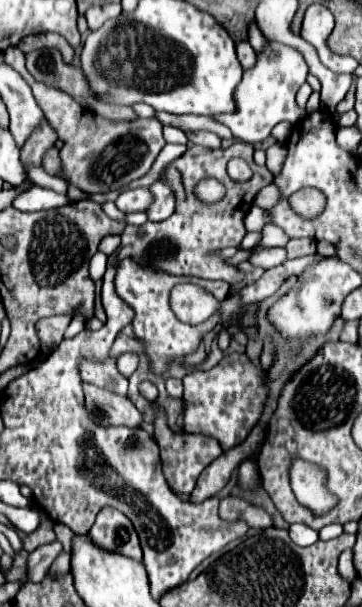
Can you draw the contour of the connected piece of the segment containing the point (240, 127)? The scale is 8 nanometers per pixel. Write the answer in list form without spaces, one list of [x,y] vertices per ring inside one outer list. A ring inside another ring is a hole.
[[[271,42],[263,54],[257,54],[257,64],[251,70],[243,72],[243,80],[233,94],[235,112],[219,114],[215,116],[215,120],[225,124],[233,132],[233,136],[241,142],[249,144],[261,142],[271,134],[275,124],[283,120],[297,124],[307,116],[307,112],[299,108],[295,102],[295,94],[299,86],[305,82],[305,78],[307,78],[307,64],[303,56],[289,46]]]

